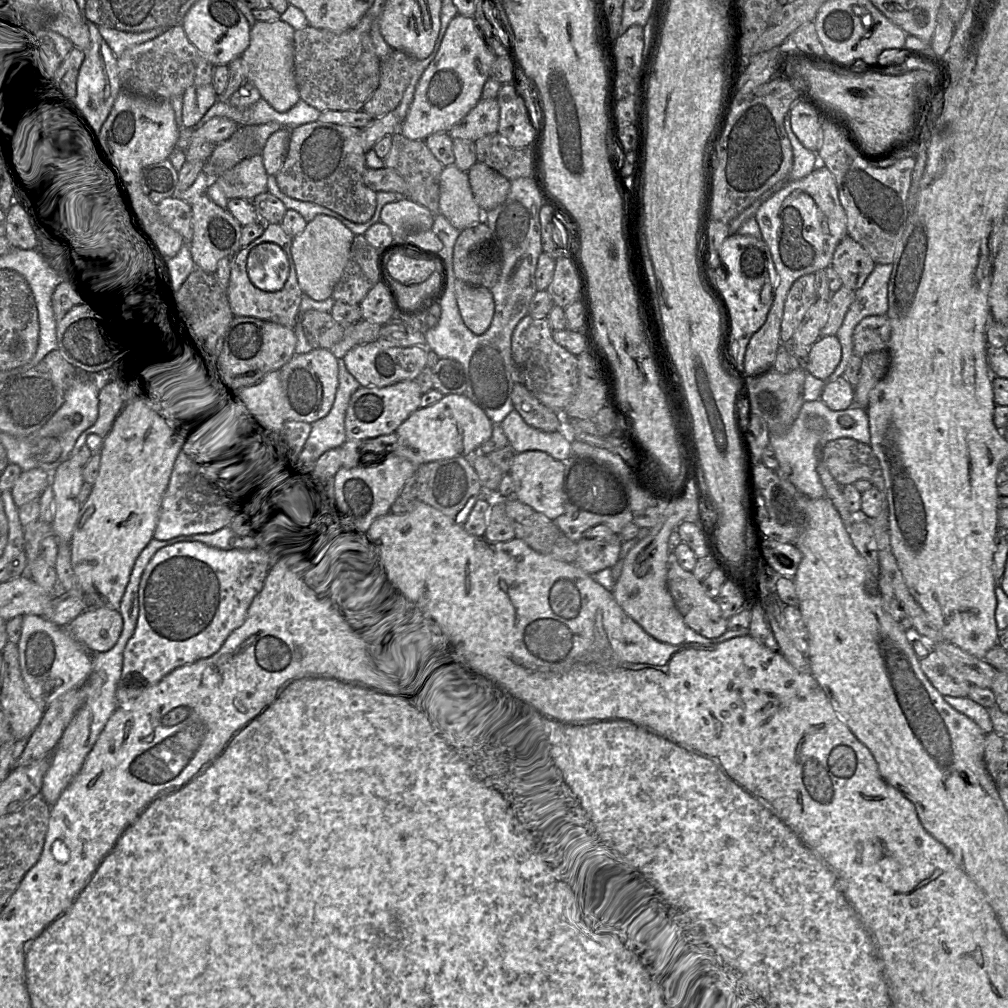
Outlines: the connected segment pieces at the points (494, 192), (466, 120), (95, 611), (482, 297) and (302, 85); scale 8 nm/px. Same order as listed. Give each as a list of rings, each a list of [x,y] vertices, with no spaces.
[[[477,161],[467,172],[474,199],[483,212],[501,204],[510,190],[510,181],[486,164]]]
[[[480,99],[449,131],[452,139],[468,139],[473,142],[496,133],[499,124],[499,104],[497,99]]]
[[[108,607],[88,608],[65,627],[90,652],[109,651],[123,628],[121,614]]]
[[[456,278],[454,291],[466,327],[476,335],[483,334],[494,315],[495,304],[490,289],[473,286]]]
[[[308,26],[294,33],[294,74],[300,99],[323,111],[360,111],[379,86],[381,59],[370,33],[349,29],[332,32]]]

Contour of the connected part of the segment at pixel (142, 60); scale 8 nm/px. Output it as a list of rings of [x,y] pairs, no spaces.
[[[181,24],[156,38],[126,49],[117,57],[117,70],[122,91],[146,99],[171,99],[183,96],[191,86],[210,85],[214,66],[188,40]]]

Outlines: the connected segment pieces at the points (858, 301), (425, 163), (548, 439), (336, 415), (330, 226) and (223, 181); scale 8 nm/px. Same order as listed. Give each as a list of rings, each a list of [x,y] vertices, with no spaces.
[[[876,264],[864,284],[855,291],[841,327],[836,333],[843,357],[853,354],[853,332],[857,324],[867,316],[885,315],[888,309],[888,282],[892,264]]]
[[[395,132],[392,135],[392,145],[390,148],[389,153],[387,154],[387,156],[383,159],[385,167],[386,168],[391,168],[391,169],[395,169],[406,181],[407,184],[407,197],[400,197],[400,198],[409,198],[412,201],[426,207],[433,215],[437,215],[440,213],[440,209],[439,209],[439,197],[440,197],[440,176],[442,173],[442,170],[444,168],[444,166],[436,159],[436,157],[432,154],[432,152],[429,150],[429,148],[427,147],[426,143],[424,140],[410,140],[408,138],[406,138],[402,133],[400,132]]]
[[[516,410],[500,423],[514,453],[542,451],[558,461],[571,456],[570,443],[559,432],[544,432],[527,425]]]
[[[338,359],[338,388],[332,408],[326,416],[311,423],[310,431],[302,442],[311,454],[321,454],[341,447],[347,440],[346,410],[352,394],[359,387],[359,382],[347,369],[344,359]]]
[[[318,215],[307,224],[301,234],[293,237],[291,254],[298,283],[304,294],[316,301],[324,301],[332,297],[334,287],[348,262],[355,236],[336,218]]]
[[[261,155],[246,158],[215,178],[227,199],[246,199],[267,192],[268,174]]]

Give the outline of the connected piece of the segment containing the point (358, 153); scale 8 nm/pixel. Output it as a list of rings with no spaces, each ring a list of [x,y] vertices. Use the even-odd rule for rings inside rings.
[[[317,120],[289,130],[289,149],[276,175],[279,189],[293,199],[323,206],[354,223],[369,221],[376,211],[377,192],[363,181],[368,167],[361,145],[362,129]]]

